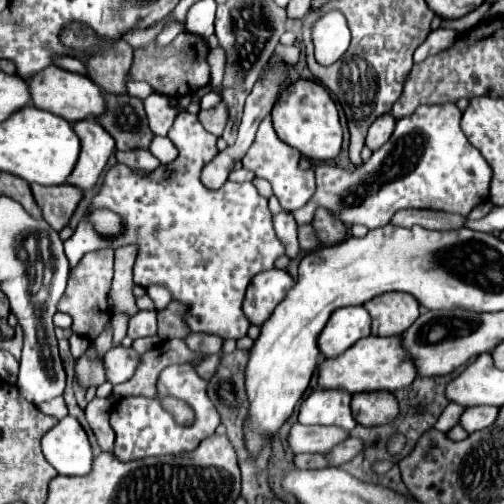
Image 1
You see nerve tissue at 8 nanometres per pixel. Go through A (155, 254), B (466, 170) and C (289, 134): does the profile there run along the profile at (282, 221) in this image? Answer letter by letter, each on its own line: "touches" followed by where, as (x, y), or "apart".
A: touches (277, 236)
B: touches (295, 219)
C: apart

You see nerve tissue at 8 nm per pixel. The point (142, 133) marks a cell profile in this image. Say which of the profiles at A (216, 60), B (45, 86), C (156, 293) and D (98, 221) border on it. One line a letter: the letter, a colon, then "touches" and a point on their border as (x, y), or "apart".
A: apart
B: touches (106, 106)
C: apart
D: apart

